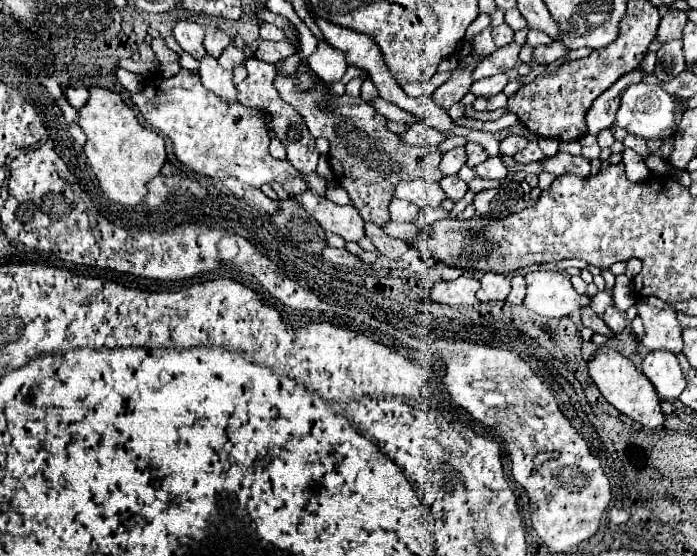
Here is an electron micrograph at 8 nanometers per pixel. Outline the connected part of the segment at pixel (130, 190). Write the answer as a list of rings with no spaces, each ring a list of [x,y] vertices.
[[[90,88],[88,102],[80,108],[78,126],[86,134],[84,154],[106,196],[124,206],[136,206],[146,194],[148,178],[160,174],[166,162],[164,140],[160,134],[140,126],[134,110],[108,88]]]

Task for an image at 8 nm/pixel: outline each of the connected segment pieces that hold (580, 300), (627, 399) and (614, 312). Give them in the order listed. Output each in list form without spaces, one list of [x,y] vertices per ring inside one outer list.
[[[530,272],[524,276],[528,294],[524,300],[526,308],[552,308],[552,318],[562,318],[578,312],[590,304],[590,297],[580,295],[570,280],[560,272]]]
[[[600,346],[600,350],[596,352],[596,358],[590,362],[590,376],[598,386],[598,390],[602,390],[602,396],[624,416],[636,420],[646,428],[656,428],[664,422],[664,414],[660,410],[660,398],[652,382],[648,382],[648,378],[640,370],[636,370],[632,360],[624,358],[620,352],[610,348],[606,350],[606,346]]]
[[[608,306],[606,312],[604,312],[604,316],[602,316],[602,320],[610,326],[610,330],[614,334],[620,334],[626,328],[626,318],[620,314],[620,310],[616,306]]]

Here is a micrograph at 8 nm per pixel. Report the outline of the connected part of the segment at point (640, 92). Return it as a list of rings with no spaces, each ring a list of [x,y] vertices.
[[[638,82],[626,88],[614,126],[630,130],[646,140],[662,138],[664,128],[674,126],[672,96],[660,86]]]

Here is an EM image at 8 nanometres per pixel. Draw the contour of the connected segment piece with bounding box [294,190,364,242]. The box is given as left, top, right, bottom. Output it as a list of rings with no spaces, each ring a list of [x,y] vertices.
[[[306,190],[294,198],[326,232],[334,232],[346,242],[358,242],[364,238],[364,220],[354,206],[338,206],[324,196],[318,196],[314,190]]]

